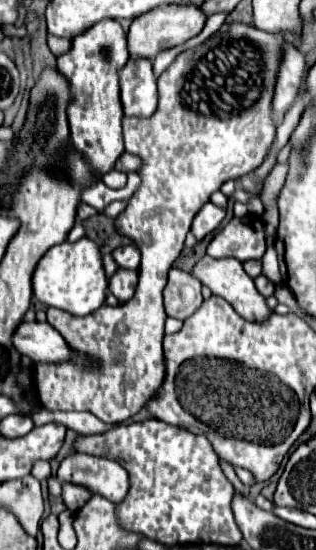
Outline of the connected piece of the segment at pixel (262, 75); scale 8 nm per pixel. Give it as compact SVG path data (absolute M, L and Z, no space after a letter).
M223 23L221 29L217 33L213 33L201 47L197 49L191 49L191 51L185 51L181 53L175 63L159 77L157 85L159 85L159 107L157 107L157 113L149 119L141 119L141 117L125 117L123 119L123 137L125 137L125 151L127 153L133 153L133 155L139 155L143 159L143 167L139 171L141 175L141 187L135 191L135 195L129 199L129 205L127 209L117 217L117 229L131 237L135 241L135 245L139 247L141 251L141 267L139 267L139 285L137 285L137 291L133 295L131 301L127 303L121 303L121 305L109 306L103 304L97 313L89 313L85 317L73 317L71 313L67 311L61 311L61 309L55 309L55 307L49 307L47 309L47 321L49 325L53 325L63 337L65 341L77 349L77 351L85 351L89 357L97 359L101 363L101 371L83 371L79 369L77 365L73 363L59 363L59 365L47 365L47 363L37 363L35 365L35 385L37 385L37 393L39 393L39 401L45 409L59 409L59 411L89 411L93 413L95 417L99 417L103 423L123 423L125 419L133 417L143 405L145 401L161 387L161 381L165 377L165 359L163 359L163 335L165 335L165 309L163 309L163 289L165 289L165 283L167 283L167 273L173 265L173 261L179 257L181 249L183 249L183 243L185 243L185 235L187 231L191 229L191 221L197 213L197 209L201 209L201 205L205 205L205 201L209 201L211 193L217 191L225 181L229 179L239 179L243 177L245 173L251 173L255 171L263 159L267 157L269 153L269 147L275 139L275 123L273 123L273 115L271 115L271 103L273 103L273 93L275 93L275 83L277 83L277 75L279 75L279 67L281 67L281 61L283 61L283 47L285 45L291 45L281 33L267 33L267 31L261 31L253 25L247 25L247 23Z

